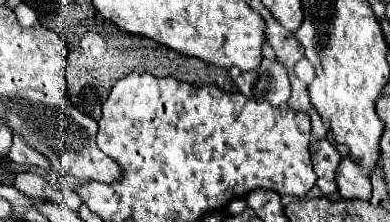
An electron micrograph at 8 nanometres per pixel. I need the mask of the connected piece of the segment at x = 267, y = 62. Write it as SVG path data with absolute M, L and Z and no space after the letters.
M266 44L262 62L256 70L238 72L234 82L242 94L254 100L266 100L272 106L282 106L290 98L290 82L286 66L278 62L274 50Z

